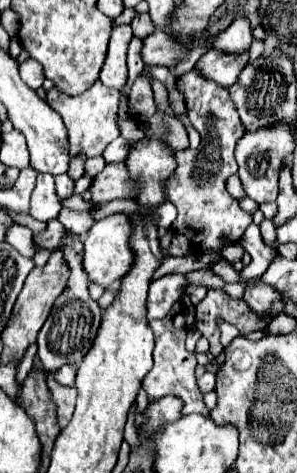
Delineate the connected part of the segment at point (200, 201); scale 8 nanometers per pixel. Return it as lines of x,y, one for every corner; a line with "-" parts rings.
198,69
182,75
178,79
178,89
186,101
190,125
200,133
202,143
196,151
189,147
176,150
169,146
178,161
174,175
166,183
166,199
172,201
178,209
178,219
172,223
172,231
184,233
196,251
220,251
224,247
220,243
222,237
226,237
230,243
236,243
252,223
250,213
242,211
238,201
226,191
226,179
238,171
234,147
236,141
244,135
244,127
234,109
234,103
230,101
228,89
202,77

